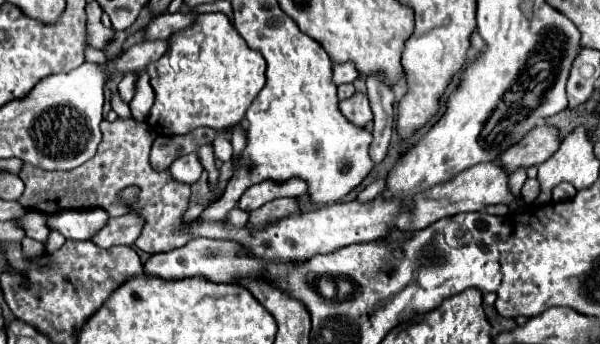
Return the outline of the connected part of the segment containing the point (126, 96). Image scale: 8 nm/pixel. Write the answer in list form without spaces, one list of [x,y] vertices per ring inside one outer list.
[[[129,73],[129,75],[125,75],[119,83],[119,95],[121,95],[121,99],[123,99],[125,103],[131,103],[131,100],[133,99],[135,79],[137,79],[137,75],[135,75],[135,73]]]

